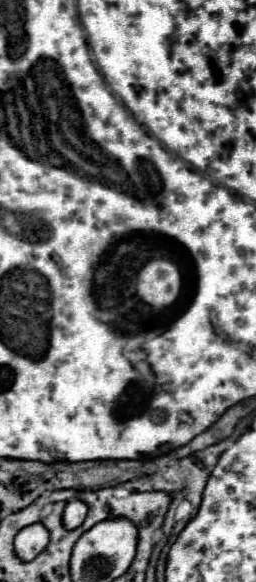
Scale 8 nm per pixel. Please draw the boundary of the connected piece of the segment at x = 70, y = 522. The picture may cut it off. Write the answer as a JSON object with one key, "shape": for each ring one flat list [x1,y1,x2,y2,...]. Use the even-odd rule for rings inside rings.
{"shape":[[71,500,67,502,67,508,63,512,63,524,65,528,73,530,77,526,83,524,83,520,87,518,87,504,81,502,81,500]]}

